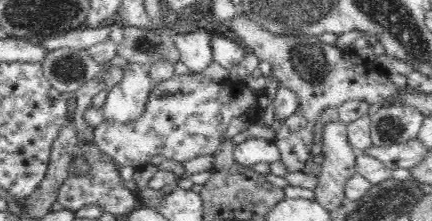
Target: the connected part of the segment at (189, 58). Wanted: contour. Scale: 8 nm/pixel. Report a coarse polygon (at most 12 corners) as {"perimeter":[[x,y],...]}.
{"perimeter":[[175,34],[180,60],[203,73],[214,60],[213,34]]}

